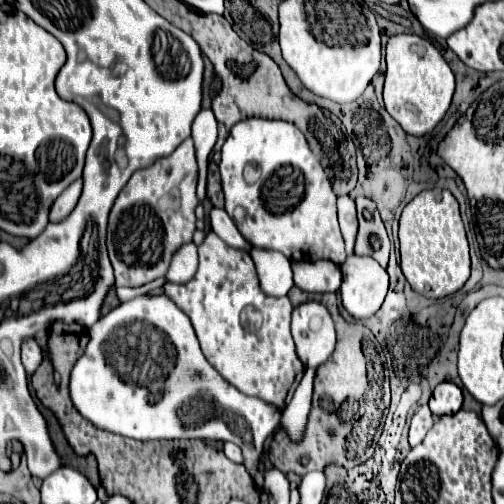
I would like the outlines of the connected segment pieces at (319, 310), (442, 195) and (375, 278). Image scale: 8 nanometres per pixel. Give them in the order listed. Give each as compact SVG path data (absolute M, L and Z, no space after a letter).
M310 301L292 311L292 339L304 367L320 367L334 351L334 321L322 303Z
M428 189L418 193L400 215L398 237L402 273L414 291L430 299L440 299L458 291L468 281L468 239L460 219L458 201L448 189Z
M350 255L342 263L342 305L354 319L372 317L388 291L388 273L372 257Z

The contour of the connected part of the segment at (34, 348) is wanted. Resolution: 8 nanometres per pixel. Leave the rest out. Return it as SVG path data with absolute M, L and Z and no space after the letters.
M30 337L30 339L24 339L22 343L22 363L24 363L24 369L28 375L32 375L38 365L42 363L42 349L38 347L38 343Z

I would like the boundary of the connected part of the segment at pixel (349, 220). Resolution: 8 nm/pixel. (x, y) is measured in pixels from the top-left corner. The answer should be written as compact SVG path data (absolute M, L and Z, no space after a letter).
M348 195L338 197L338 221L340 221L344 241L346 241L346 251L350 255L350 253L354 253L354 241L356 241L356 233L358 233L358 219L356 219L354 199L350 199Z

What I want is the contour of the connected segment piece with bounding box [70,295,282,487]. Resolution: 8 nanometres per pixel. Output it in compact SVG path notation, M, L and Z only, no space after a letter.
M142 295L142 297L136 297L132 301L126 301L122 303L120 307L112 309L106 317L102 317L100 321L96 321L92 327L90 327L90 341L88 341L88 347L84 351L84 355L80 357L80 361L74 365L72 369L72 377L70 377L70 397L72 397L72 403L74 407L80 411L82 417L88 417L96 427L104 429L104 431L110 431L110 433L118 433L118 435L124 435L124 437L130 437L130 439L140 439L140 441L152 441L152 439L218 439L218 441L232 441L236 443L242 451L244 451L244 457L248 461L244 461L248 473L252 475L254 483L258 487L262 487L264 483L264 477L260 471L256 471L256 459L260 457L260 451L264 447L264 441L266 437L270 437L278 427L280 427L280 419L282 419L282 411L258 397L250 397L250 395L242 395L236 387L232 387L230 383L226 383L222 379L222 375L206 361L200 345L198 345L198 339L194 335L194 329L192 329L192 323L188 319L188 315L184 311L180 311L166 295Z

